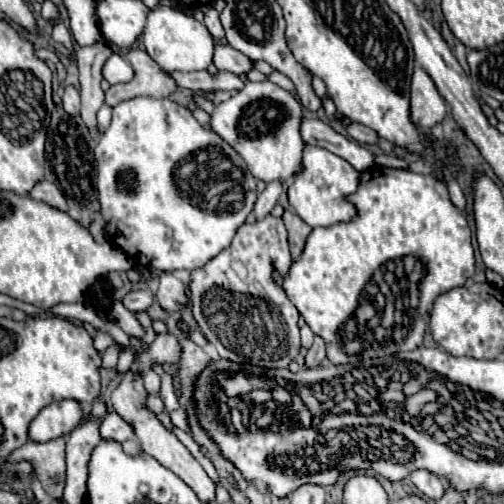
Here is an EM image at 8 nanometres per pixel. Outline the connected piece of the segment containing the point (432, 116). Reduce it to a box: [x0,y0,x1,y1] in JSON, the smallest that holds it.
[410,67,448,129]

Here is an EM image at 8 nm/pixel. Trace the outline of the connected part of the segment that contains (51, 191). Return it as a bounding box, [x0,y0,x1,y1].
[28,181,68,211]

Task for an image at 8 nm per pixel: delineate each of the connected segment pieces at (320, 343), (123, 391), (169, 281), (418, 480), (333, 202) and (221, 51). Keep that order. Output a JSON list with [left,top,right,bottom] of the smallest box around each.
[[306,335,326,367],[110,371,216,501],[156,273,188,313],[410,471,446,501],[288,145,360,227],[214,43,254,75]]

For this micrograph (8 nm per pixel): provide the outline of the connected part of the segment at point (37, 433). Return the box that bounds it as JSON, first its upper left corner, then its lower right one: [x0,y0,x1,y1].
[30,399,82,443]

